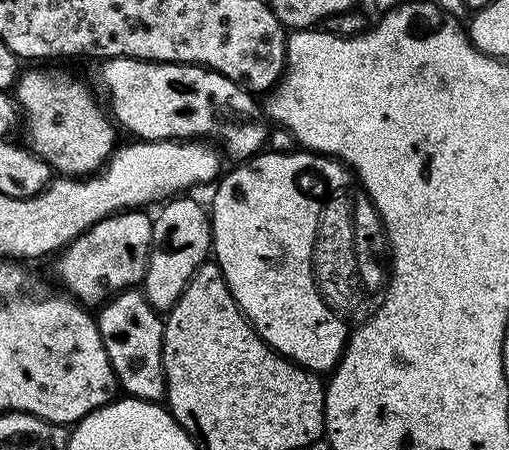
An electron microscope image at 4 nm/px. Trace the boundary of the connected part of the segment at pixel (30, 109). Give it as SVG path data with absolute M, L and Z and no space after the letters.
M34 66L31 72L23 71L18 77L16 85L16 99L21 112L24 117L24 128L26 124L26 137L24 137L25 143L36 153L40 158L44 158L44 162L48 162L51 169L55 173L62 176L72 176L75 178L85 178L98 171L99 168L105 165L106 161L114 155L116 151L116 143L114 144L114 132L116 133L116 124L113 119L108 115L107 109L98 105L98 100L94 97L94 92L85 84L82 80L77 80L74 76L69 76L66 72L49 72L46 66Z

